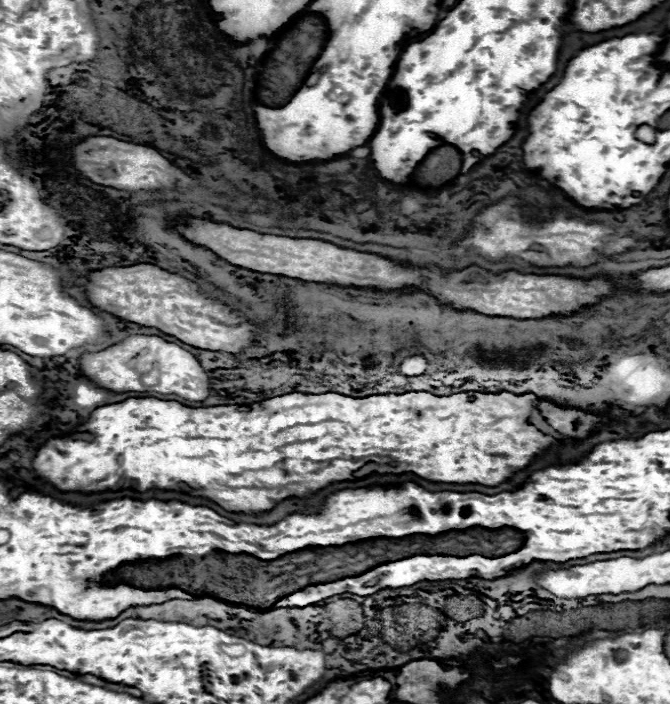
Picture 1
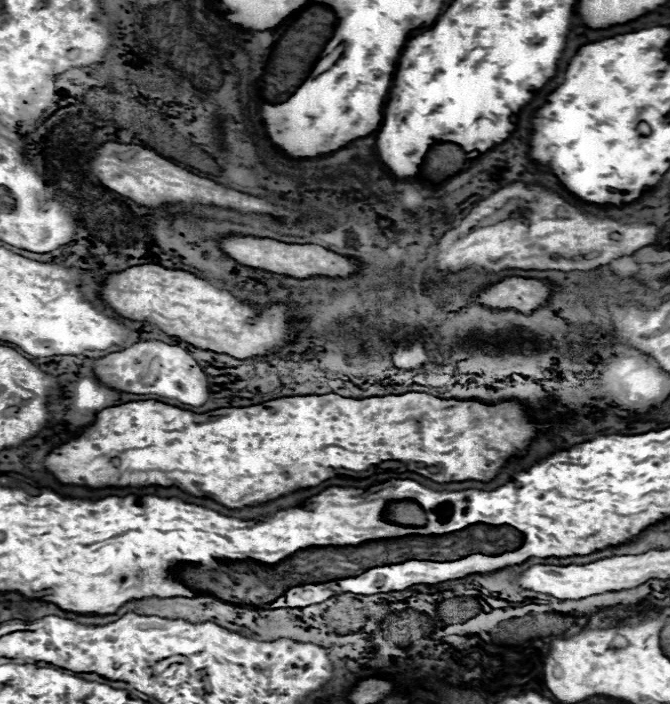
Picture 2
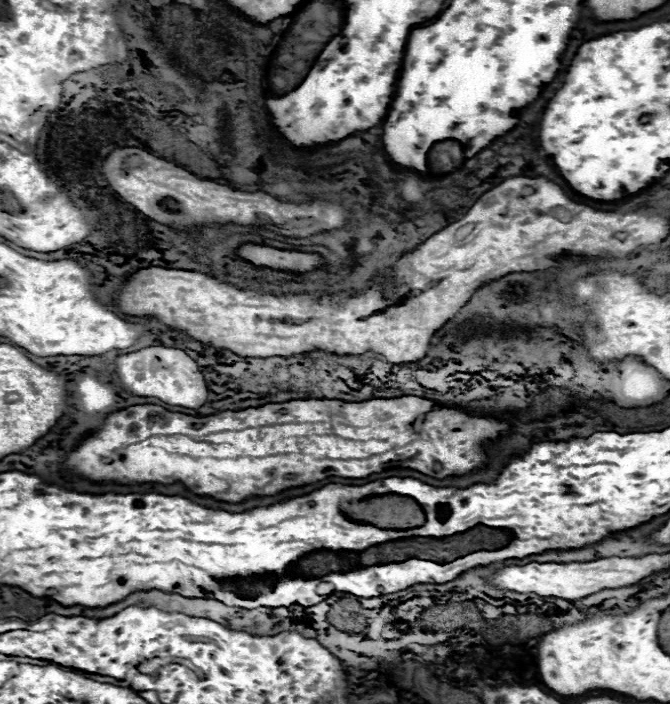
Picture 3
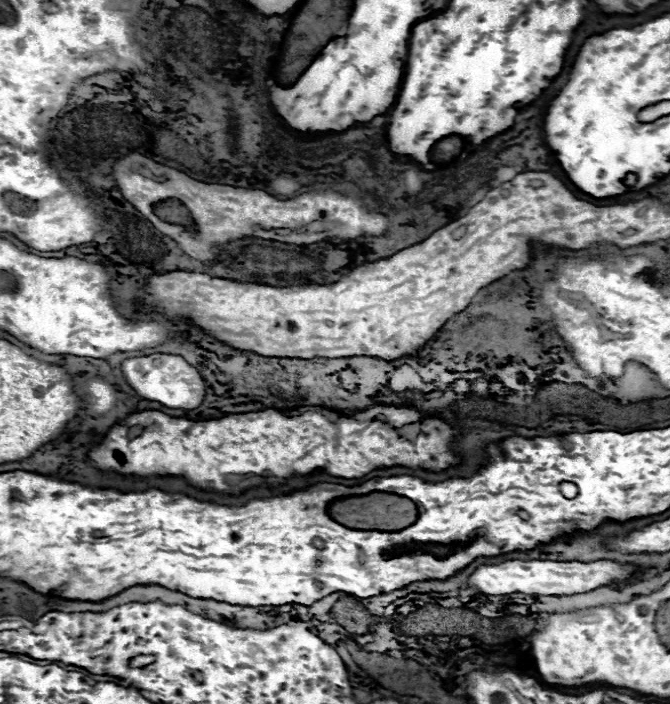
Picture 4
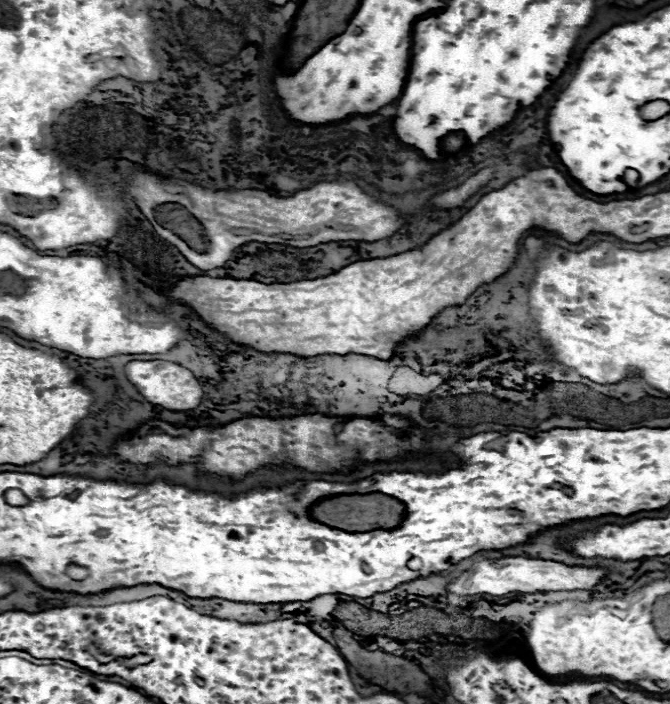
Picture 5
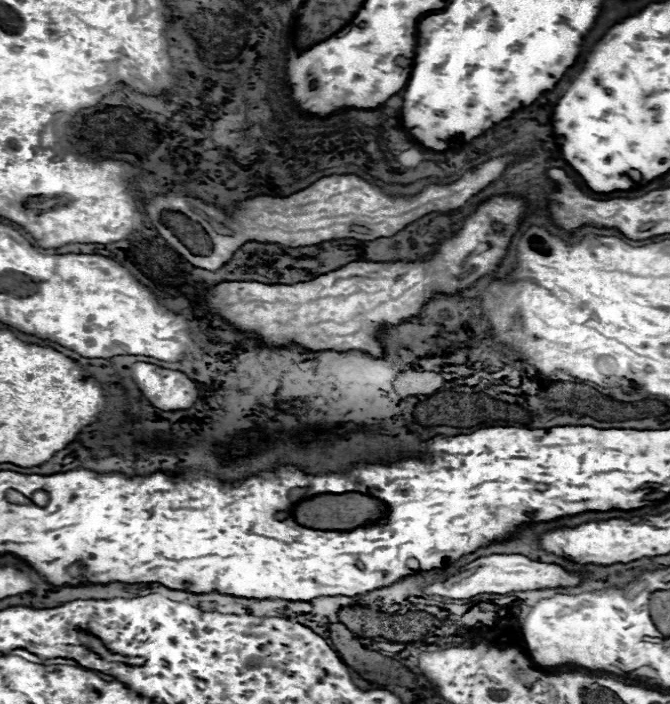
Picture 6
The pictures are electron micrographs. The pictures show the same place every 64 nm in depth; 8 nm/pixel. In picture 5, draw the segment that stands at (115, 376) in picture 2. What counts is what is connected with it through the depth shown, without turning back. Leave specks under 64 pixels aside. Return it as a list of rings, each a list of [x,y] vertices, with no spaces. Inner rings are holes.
[[[134,360],[126,364],[126,376],[150,404],[162,406],[166,410],[192,410],[202,400],[202,386],[198,378],[194,378],[190,370],[172,362]]]

